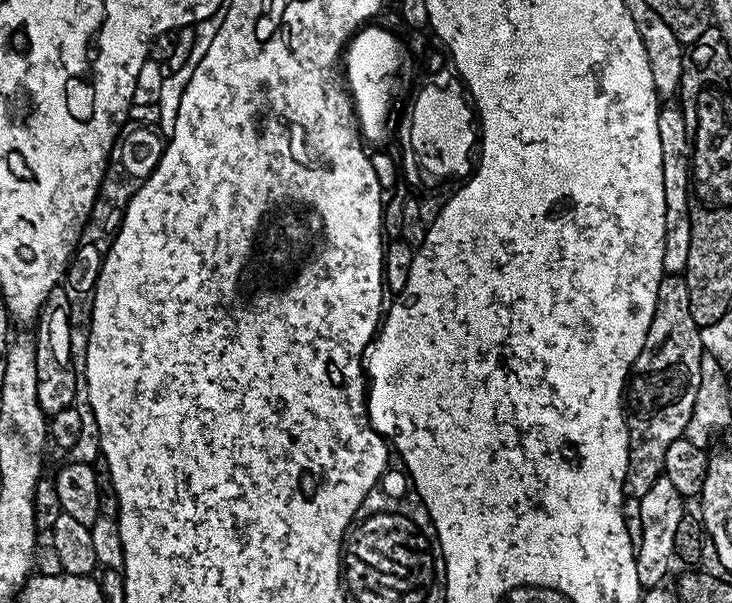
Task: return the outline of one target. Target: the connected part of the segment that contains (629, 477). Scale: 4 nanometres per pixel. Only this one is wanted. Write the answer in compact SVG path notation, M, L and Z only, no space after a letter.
M665 274L658 286L658 302L656 313L650 322L650 330L646 334L646 342L638 354L634 368L626 381L626 419L628 421L628 469L624 479L624 495L645 496L650 486L664 471L666 450L670 450L670 442L681 439L687 430L691 411L697 397L701 381L701 363L705 352L700 337L700 328L690 318L690 293L686 291L683 275Z

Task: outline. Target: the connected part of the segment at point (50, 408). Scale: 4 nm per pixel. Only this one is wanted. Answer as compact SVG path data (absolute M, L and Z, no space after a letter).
M63 286L50 290L46 302L40 307L36 326L34 339L38 370L38 406L43 410L45 417L50 417L58 414L58 410L73 407L76 402L74 362L70 358L70 302L66 299Z

